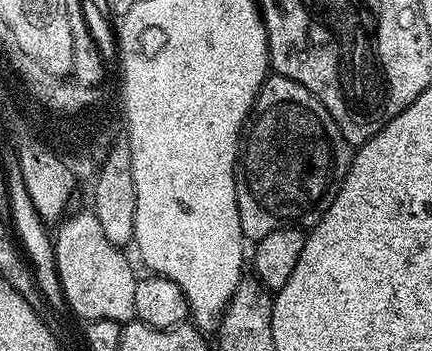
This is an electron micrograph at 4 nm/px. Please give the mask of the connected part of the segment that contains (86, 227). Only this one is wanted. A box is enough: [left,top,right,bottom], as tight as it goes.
[54,209,137,324]

